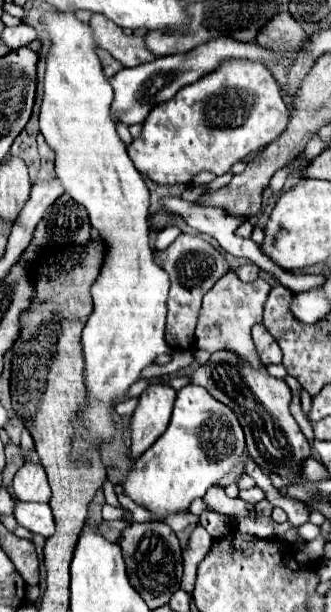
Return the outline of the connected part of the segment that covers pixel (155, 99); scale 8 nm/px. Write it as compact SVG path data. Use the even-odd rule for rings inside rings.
M220 37L220 39L208 41L208 43L192 49L188 53L166 55L166 57L158 57L150 63L132 67L132 69L122 69L120 73L116 73L114 77L108 79L114 89L114 101L112 101L112 109L110 109L114 123L124 123L128 127L134 123L142 123L148 117L148 113L152 111L152 107L172 99L178 89L198 81L202 75L216 69L224 59L232 59L232 57L252 59L252 61L260 61L260 63L276 61L276 55L270 53L268 49L260 47L256 41L240 43L240 41L234 41L228 37Z

